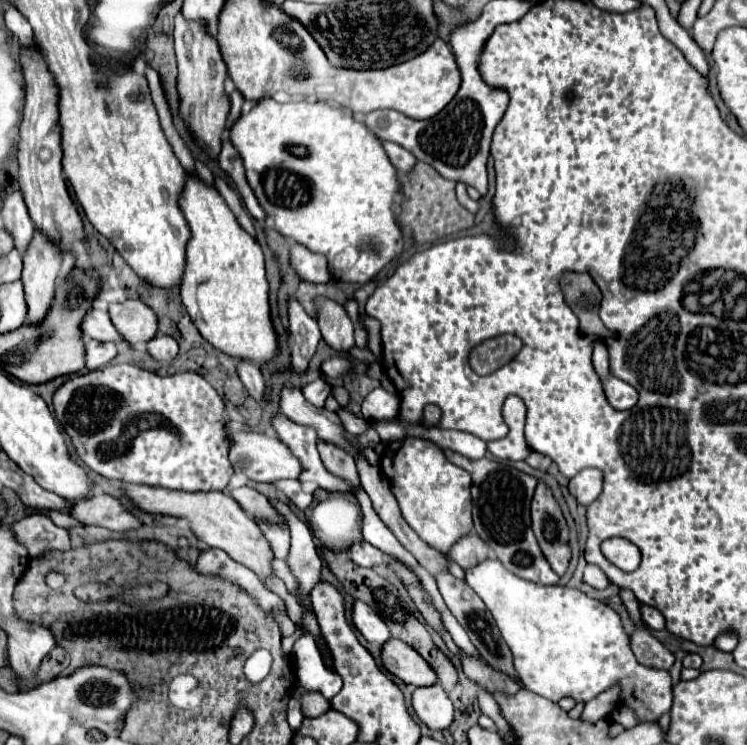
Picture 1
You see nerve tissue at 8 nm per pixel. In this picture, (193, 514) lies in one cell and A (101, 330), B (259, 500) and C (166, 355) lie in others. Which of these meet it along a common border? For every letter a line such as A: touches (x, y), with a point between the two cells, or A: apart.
A: apart
B: touches (240, 504)
C: apart

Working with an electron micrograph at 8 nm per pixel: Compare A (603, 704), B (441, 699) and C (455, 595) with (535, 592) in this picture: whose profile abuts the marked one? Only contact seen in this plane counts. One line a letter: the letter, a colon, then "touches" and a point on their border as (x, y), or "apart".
A: touches (606, 691)
B: apart
C: touches (495, 624)

